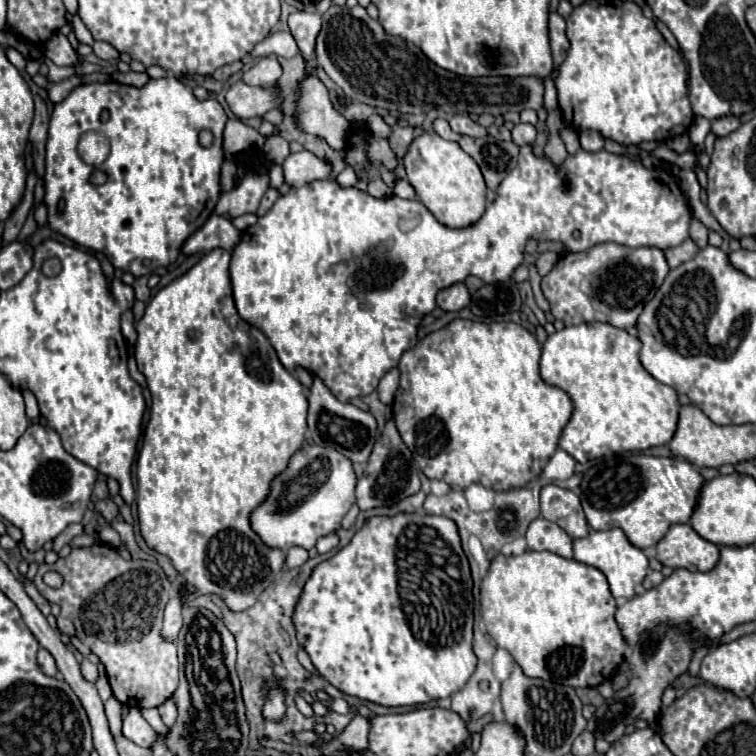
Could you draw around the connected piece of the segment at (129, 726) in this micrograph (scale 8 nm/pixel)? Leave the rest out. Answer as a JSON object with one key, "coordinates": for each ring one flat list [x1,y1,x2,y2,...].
{"coordinates":[[131,707,129,715,123,719,123,735,139,747,151,747,155,741,155,731,141,717,141,711,137,707]]}

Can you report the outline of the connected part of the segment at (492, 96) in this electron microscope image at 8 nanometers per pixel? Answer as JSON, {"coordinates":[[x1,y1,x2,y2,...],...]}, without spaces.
{"coordinates":[[333,5,333,7,323,15,323,29,321,29,319,37,317,37,317,61,323,65,323,69,327,71,327,75,335,81,335,85,337,85,351,101,359,101,359,103,365,103,365,105,369,105,369,107,379,107,379,109,383,109,383,111,429,113,431,109,441,109,441,111,453,113,453,115,455,115,455,113,475,113,475,115,487,113,487,115,495,115,495,117,497,117,497,115,503,115,503,113,507,113,507,111,517,111,517,113,523,111,523,109,535,109,535,111,539,111,539,109,543,107,543,81,539,81,537,77,515,77,515,79,511,79,511,77,461,77,461,75,455,75,455,73,451,73,451,71,445,71,445,69,437,67,435,63,431,63,431,61,423,55,423,51,421,51,419,47,415,47,413,43,407,43,405,39,399,39,399,37,393,37,393,35,387,35,387,33,383,31,381,23,375,21,375,19,371,19,371,17,367,15,365,7,361,7,361,5,357,5,357,7,353,7,353,9]]}

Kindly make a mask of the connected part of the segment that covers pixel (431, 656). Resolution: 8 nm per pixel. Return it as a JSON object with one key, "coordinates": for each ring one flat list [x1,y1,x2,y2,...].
{"coordinates":[[397,513,393,517,375,515,365,521,365,525,351,537,351,541,343,549,339,549,331,559,321,561,311,571,311,577,307,579,307,583,303,587,299,603,295,605,293,625,297,631,299,645,309,653,309,657,311,657,313,665,317,667,317,671,321,673,321,677,327,679,331,685,335,685,339,691,365,699,365,701,371,701,371,703,385,705,385,707,419,705,419,703,429,703,431,699,441,699,441,697,453,695,467,683,467,679,475,671,477,657,473,653,473,593,471,591,473,591,471,569,469,569,469,561,463,553,461,537,459,537,455,521,451,521,449,517,441,517,441,515,419,515,419,513]]}

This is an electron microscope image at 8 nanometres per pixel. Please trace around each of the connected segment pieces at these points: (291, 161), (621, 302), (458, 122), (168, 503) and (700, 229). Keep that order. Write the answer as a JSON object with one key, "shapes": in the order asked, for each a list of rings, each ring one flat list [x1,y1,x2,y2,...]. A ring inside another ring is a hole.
{"shapes":[[[299,151,289,155,283,161,283,175,285,183,289,187,301,187,303,183,311,183,317,179,325,179,331,171,331,165,325,161,319,161,313,153,309,151]],[[601,243,587,251,563,255,557,261,557,265,543,277,541,289,551,303,553,317,563,321,567,327,579,325,579,323,603,321,603,323,611,323,615,327,627,329,637,323,637,317,641,315,643,307,655,297,655,291,661,287,667,273,669,273,669,265,667,265,665,253,661,249,649,249,649,247,629,249,619,243]],[[455,115,455,117,451,117,451,119,449,119,449,125,451,125,451,129,453,129,455,133,459,133,459,135,469,135,469,137,473,137,473,139,487,135,487,129,481,127,479,123,475,123,475,121,471,121,467,115]],[[215,249,211,253,205,253,201,257,201,261,197,265,193,265,183,277,175,279,173,283,169,283,165,289,161,289,151,303,145,309,143,319,137,323,137,345,135,345,135,359,139,365,139,371,145,375,147,379,147,387,151,391,151,411,149,411,149,423,145,427,143,433,143,445,139,451,139,457,136,458,136,504,139,507,139,529,141,529,141,537,145,539,147,547,169,557,173,561,173,567,177,569,177,573,195,587,195,591,189,589,181,589,165,607,165,625,163,625,163,635,169,639,177,639,177,633,183,625,183,605,193,599,197,599,199,595,217,595,225,601,225,605,231,611,245,611,249,607,253,607,259,599,259,595,271,587,271,583,275,579,279,579,283,565,285,565,285,551,283,549,273,549,267,547,259,535,255,535,251,531,251,511,255,511,255,507,259,507,259,503,263,503,263,499,267,499,267,495,271,493,271,479,275,479,275,475,279,475,279,471,287,469,287,463,291,459,291,455,295,455,295,451,299,451,299,447,303,447,305,443,305,431,307,431,307,395,303,385,281,365,273,345,269,343,269,339,265,337,263,331,251,327,245,319,239,317,235,303,233,303,233,295,231,295,231,281,229,281,229,261,231,261,231,253,225,249],[221,313,229,313,229,321,221,315]],[[691,217,691,225,689,225,689,235,691,235,691,239,695,241,695,245,697,247,705,247,707,245,707,233,709,233,709,229,697,219,697,217]]]}

